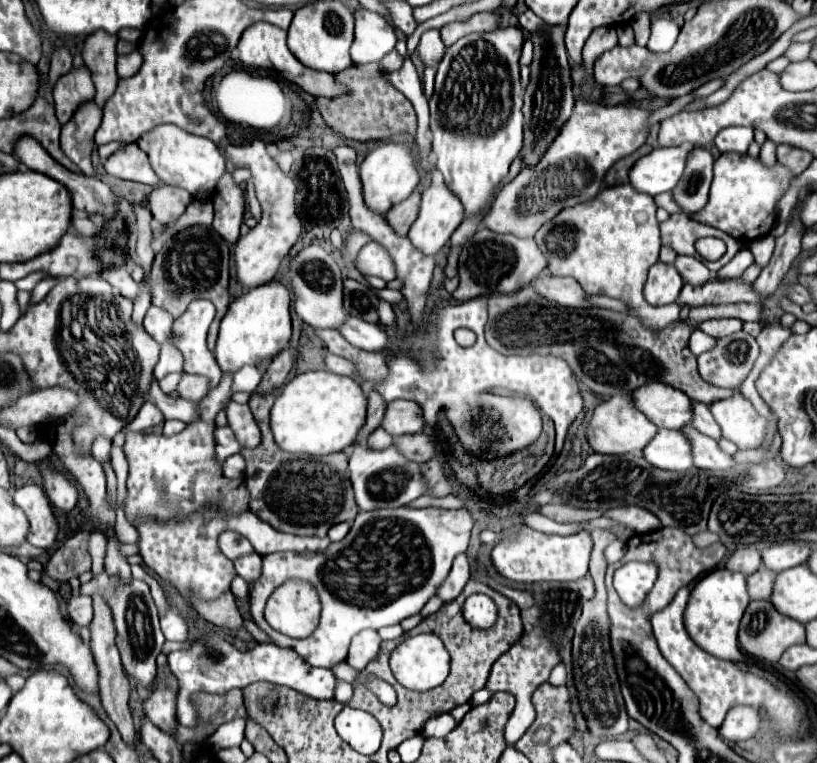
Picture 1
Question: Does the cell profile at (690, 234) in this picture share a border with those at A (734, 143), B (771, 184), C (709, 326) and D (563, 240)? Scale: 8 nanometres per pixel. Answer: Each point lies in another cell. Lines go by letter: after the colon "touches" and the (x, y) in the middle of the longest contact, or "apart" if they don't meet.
A: apart
B: touches (719, 229)
C: apart
D: touches (660, 234)

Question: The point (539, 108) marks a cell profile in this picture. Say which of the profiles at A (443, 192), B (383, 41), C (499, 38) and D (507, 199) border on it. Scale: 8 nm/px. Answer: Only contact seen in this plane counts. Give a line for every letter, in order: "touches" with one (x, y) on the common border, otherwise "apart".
A: apart
B: apart
C: touches (523, 121)
D: touches (554, 139)

